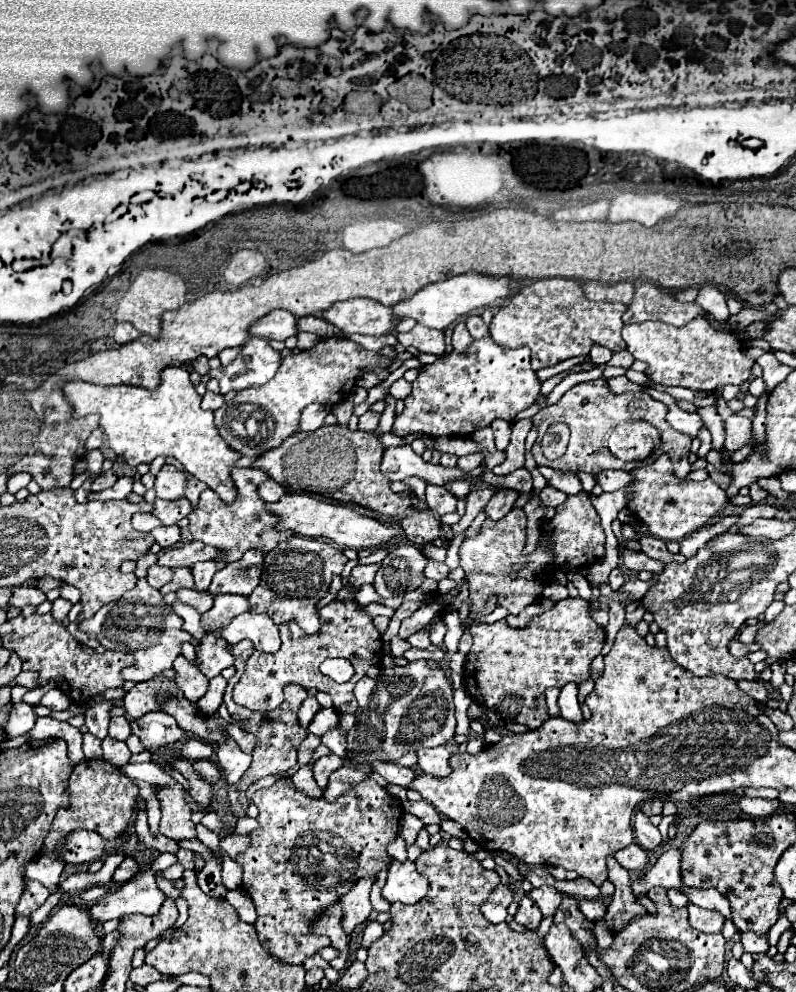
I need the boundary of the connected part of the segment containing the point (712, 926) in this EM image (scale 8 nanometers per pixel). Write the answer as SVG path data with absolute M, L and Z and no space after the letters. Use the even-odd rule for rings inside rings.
M689 903L689 923L693 929L701 931L701 933L719 933L723 923L725 923L725 917L717 911L709 911L709 909L703 909L703 907L697 907L693 903Z

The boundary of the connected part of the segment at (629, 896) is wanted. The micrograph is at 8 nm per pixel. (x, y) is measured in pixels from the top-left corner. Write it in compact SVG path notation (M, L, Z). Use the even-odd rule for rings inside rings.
M613 855L607 857L607 869L609 869L609 881L615 885L615 893L613 893L613 901L607 907L607 915L605 915L605 923L609 927L611 933L619 933L621 927L627 927L633 919L647 915L649 913L656 914L657 907L651 899L641 897L639 903L631 891L631 877L629 871L623 869ZM647 907L647 909L645 909Z

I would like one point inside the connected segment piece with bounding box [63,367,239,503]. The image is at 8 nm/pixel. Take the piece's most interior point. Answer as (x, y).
(140, 424)

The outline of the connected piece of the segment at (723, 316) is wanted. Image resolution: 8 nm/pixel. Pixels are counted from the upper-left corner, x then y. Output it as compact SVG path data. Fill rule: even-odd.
M701 287L697 295L697 305L701 305L709 315L713 315L717 321L727 321L729 311L725 303L725 295L717 287Z

